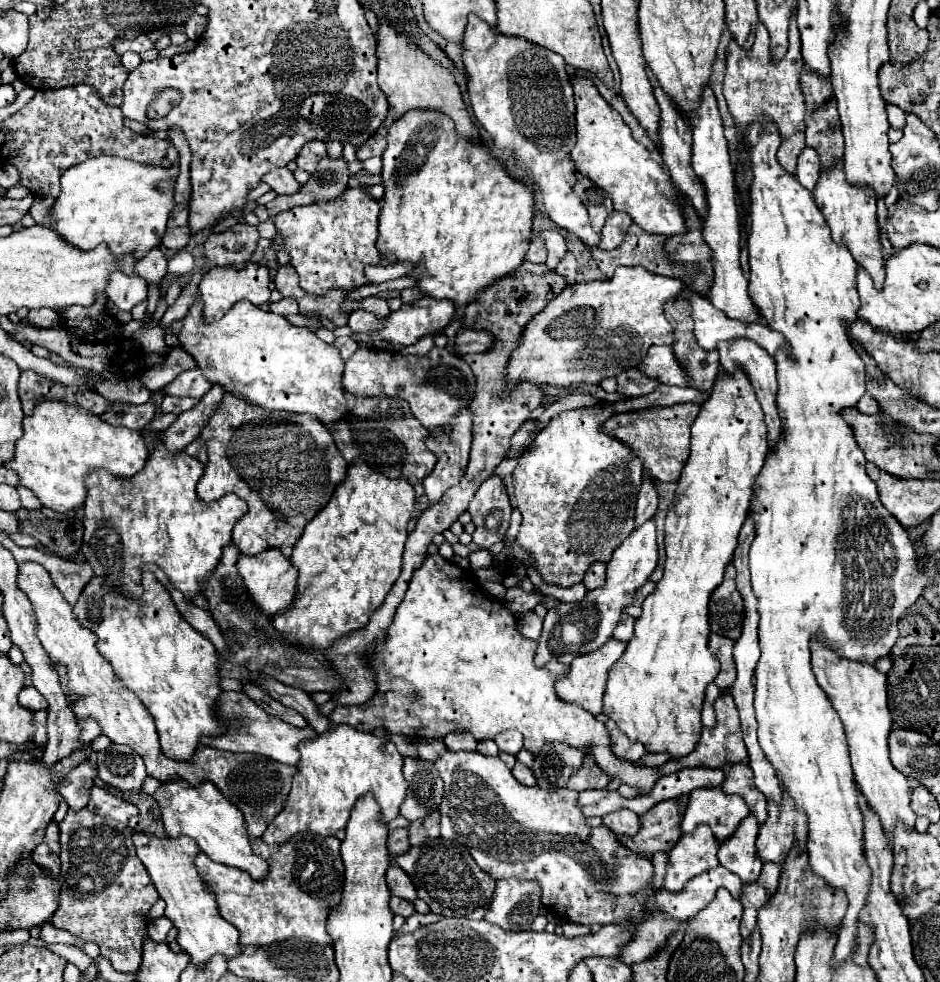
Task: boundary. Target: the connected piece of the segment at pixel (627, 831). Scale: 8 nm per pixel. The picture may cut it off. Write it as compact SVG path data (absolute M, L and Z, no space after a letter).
M619 809L603 815L603 825L615 835L635 835L635 831L639 831L639 817L629 809Z

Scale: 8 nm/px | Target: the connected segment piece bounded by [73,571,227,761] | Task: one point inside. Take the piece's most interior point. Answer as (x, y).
(172, 669)

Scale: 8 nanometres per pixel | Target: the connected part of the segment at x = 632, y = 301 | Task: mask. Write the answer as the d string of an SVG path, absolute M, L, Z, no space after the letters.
M619 267L611 279L565 287L541 313L531 319L531 323L527 323L519 347L515 347L509 355L505 371L507 387L499 395L505 397L511 387L517 387L523 381L555 387L573 387L577 383L597 385L607 377L617 377L621 371L637 367L651 345L673 343L673 327L663 315L663 305L667 299L683 293L683 283L679 279L649 273L643 267Z

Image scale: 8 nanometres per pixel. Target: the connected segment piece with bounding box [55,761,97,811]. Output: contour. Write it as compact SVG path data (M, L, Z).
M91 761L81 763L79 767L71 769L61 783L57 783L55 791L65 799L69 809L79 811L89 801L89 793L91 793L89 789L93 787L93 777L97 777L95 763Z

